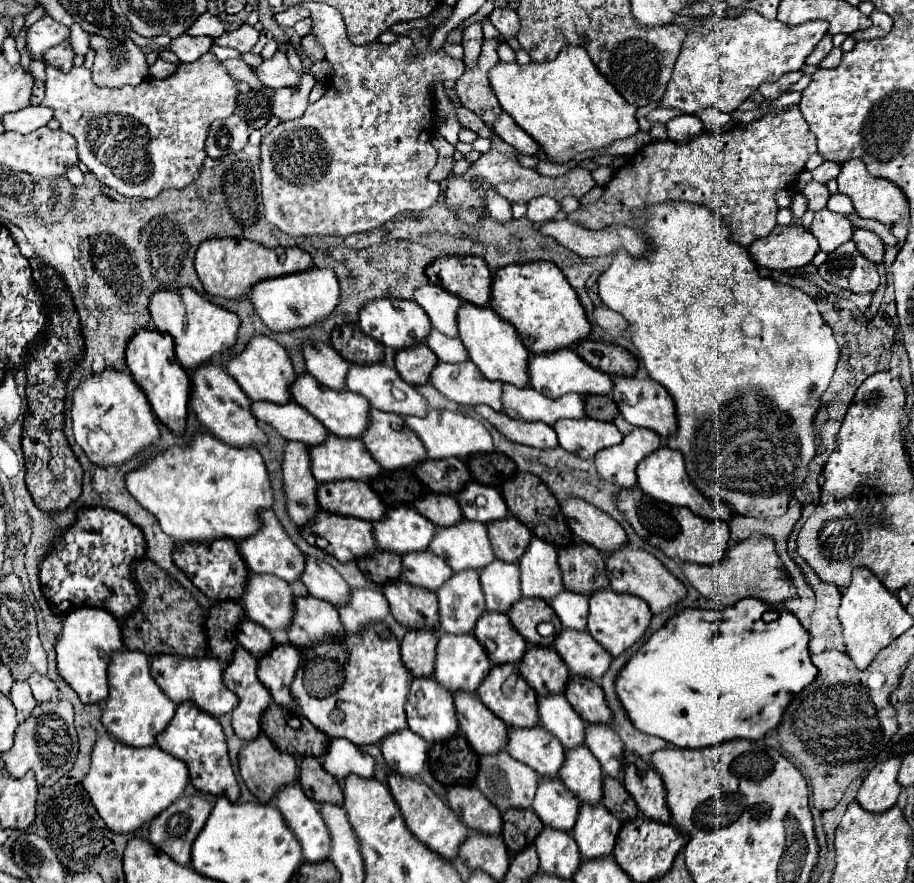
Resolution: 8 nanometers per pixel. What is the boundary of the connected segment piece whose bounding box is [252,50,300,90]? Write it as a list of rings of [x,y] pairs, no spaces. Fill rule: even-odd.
[[[278,50],[272,58],[262,60],[256,68],[252,68],[254,74],[260,78],[262,84],[270,88],[286,88],[286,86],[296,86],[300,82],[300,74],[292,70],[292,66],[286,60],[286,52]]]

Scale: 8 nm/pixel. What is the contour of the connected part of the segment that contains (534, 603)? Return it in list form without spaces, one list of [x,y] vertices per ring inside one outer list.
[[[522,598],[518,600],[510,610],[508,616],[512,620],[512,624],[516,626],[516,630],[526,638],[526,642],[532,644],[542,644],[542,646],[550,646],[552,638],[544,638],[536,632],[538,622],[550,620],[556,626],[556,632],[562,628],[556,612],[552,610],[550,604],[546,604],[546,600],[538,600],[538,598]]]

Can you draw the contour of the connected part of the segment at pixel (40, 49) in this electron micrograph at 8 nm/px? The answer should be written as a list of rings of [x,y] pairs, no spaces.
[[[42,16],[36,24],[30,26],[28,30],[28,50],[32,56],[40,56],[44,54],[48,48],[60,44],[62,40],[66,40],[70,36],[70,30],[62,24],[58,24],[56,20],[52,20],[50,16]]]

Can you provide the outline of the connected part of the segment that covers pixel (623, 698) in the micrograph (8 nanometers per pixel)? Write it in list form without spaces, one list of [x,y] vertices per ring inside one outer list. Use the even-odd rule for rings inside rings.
[[[744,598],[734,606],[726,606],[722,610],[702,610],[702,608],[684,608],[678,610],[660,630],[656,630],[644,644],[642,648],[638,648],[634,652],[634,656],[624,664],[622,672],[618,672],[616,676],[616,694],[628,714],[628,718],[632,720],[632,724],[640,730],[640,732],[648,732],[650,736],[658,736],[664,738],[666,742],[678,746],[678,748],[706,748],[706,746],[716,746],[722,744],[726,740],[734,740],[734,738],[744,738],[744,740],[762,740],[770,730],[776,728],[776,724],[780,724],[780,716],[784,714],[784,708],[790,704],[792,696],[796,696],[796,692],[800,692],[800,688],[804,688],[804,684],[810,684],[816,678],[816,668],[810,662],[810,652],[808,652],[808,630],[796,620],[796,616],[792,616],[792,612],[788,610],[780,610],[780,618],[774,622],[764,622],[762,614],[768,610],[768,604],[764,604],[762,600],[756,598]]]

